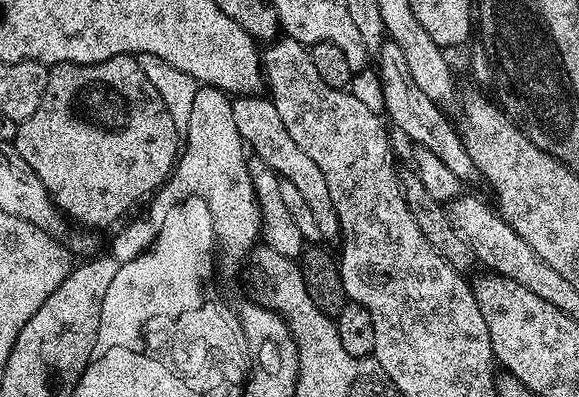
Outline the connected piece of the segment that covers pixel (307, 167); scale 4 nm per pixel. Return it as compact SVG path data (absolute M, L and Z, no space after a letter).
M266 95L253 97L237 97L232 100L232 119L236 119L236 131L240 131L243 142L249 152L259 161L263 161L273 173L288 183L292 183L304 195L312 215L316 219L316 227L320 227L320 235L327 242L337 242L340 237L336 207L332 207L332 195L328 195L328 183L324 183L324 171L312 163L308 151L302 150L288 135L288 127L280 120L280 111L276 111L274 102Z

